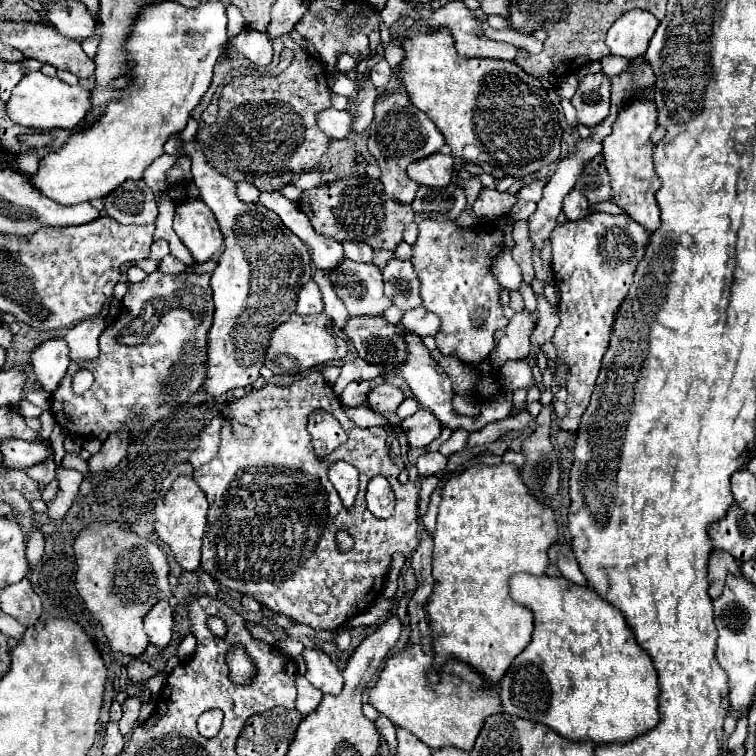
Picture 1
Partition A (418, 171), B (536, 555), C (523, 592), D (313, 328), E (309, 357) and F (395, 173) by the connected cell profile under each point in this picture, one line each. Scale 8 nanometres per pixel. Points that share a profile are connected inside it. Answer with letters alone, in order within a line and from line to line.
A
B
C
D E
F

